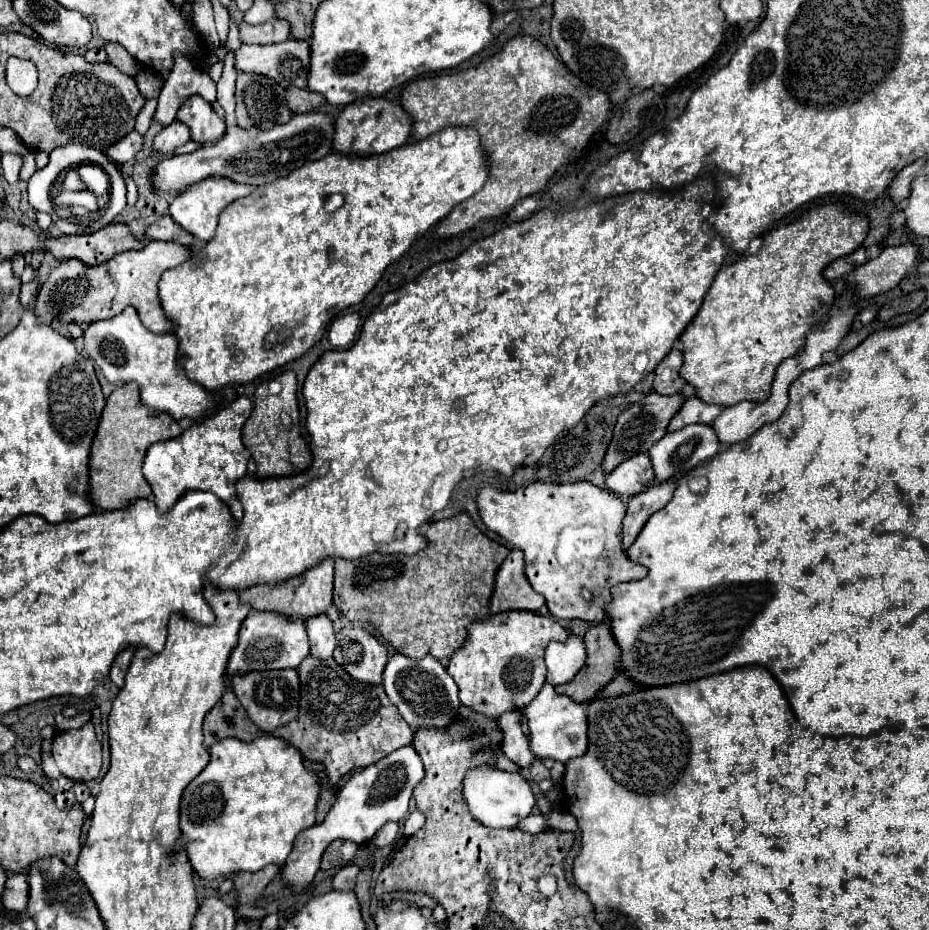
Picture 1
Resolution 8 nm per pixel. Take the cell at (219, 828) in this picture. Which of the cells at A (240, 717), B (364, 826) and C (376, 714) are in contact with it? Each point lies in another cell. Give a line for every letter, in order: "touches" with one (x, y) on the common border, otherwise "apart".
A: touches (236, 738)
B: touches (294, 841)
C: touches (290, 744)

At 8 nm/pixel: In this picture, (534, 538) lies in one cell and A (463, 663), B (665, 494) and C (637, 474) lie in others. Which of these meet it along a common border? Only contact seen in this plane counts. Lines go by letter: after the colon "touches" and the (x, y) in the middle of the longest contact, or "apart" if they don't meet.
A: touches (554, 617)
B: touches (621, 526)
C: touches (614, 493)

